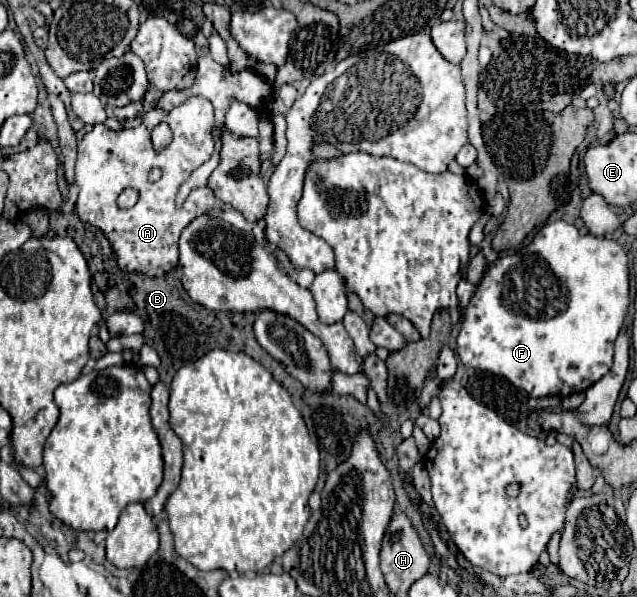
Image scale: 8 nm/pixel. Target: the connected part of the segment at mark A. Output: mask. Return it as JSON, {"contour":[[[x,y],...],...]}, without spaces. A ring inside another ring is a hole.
{"contour":[[[198,95],[190,97],[170,111],[152,107],[148,113],[144,113],[142,123],[136,129],[112,131],[106,125],[94,125],[92,131],[88,131],[78,143],[74,183],[78,185],[80,193],[76,201],[76,213],[82,223],[90,223],[106,235],[114,249],[116,263],[124,273],[162,277],[164,273],[180,267],[178,241],[182,231],[196,217],[208,215],[212,209],[222,207],[222,203],[212,195],[208,187],[194,189],[184,203],[176,203],[176,193],[180,185],[190,177],[196,167],[208,161],[214,153],[214,141],[210,135],[212,127],[212,103]],[[160,123],[168,123],[174,137],[168,147],[156,151],[150,133]],[[156,165],[162,169],[162,177],[150,183],[148,173]],[[126,187],[132,187],[140,193],[140,199],[132,209],[120,209],[116,205],[116,197]]]}

